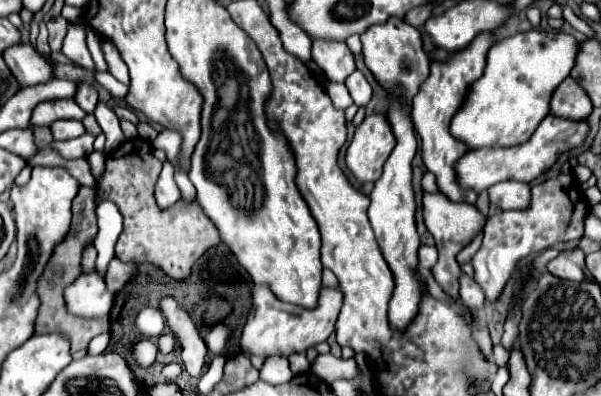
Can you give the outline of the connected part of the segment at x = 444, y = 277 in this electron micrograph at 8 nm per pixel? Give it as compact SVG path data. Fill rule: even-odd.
M424 192L422 194L422 216L426 222L428 232L434 236L436 240L436 248L438 248L438 262L432 268L432 274L436 278L436 282L442 286L442 290L452 296L458 298L458 280L462 274L460 265L456 260L456 254L484 228L486 218L480 214L480 210L476 206L470 204L456 204L446 200L440 192Z

